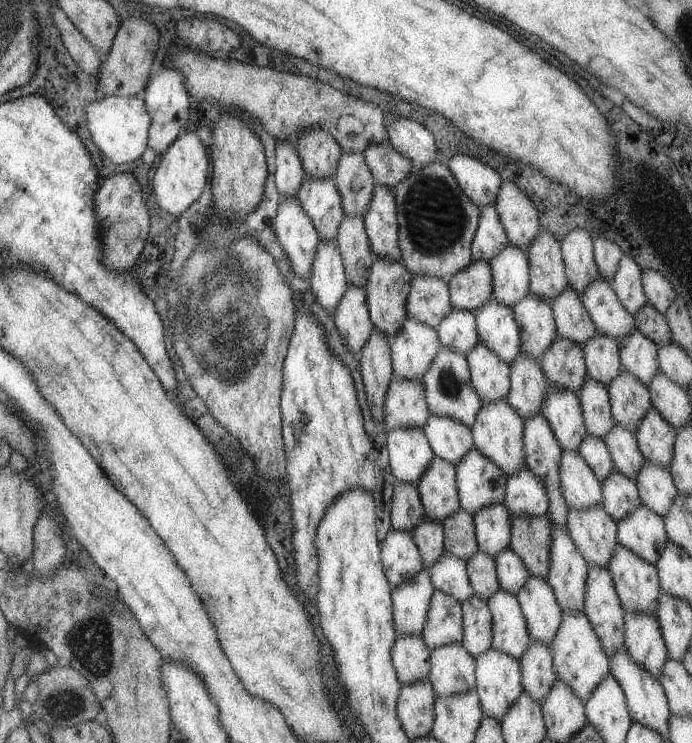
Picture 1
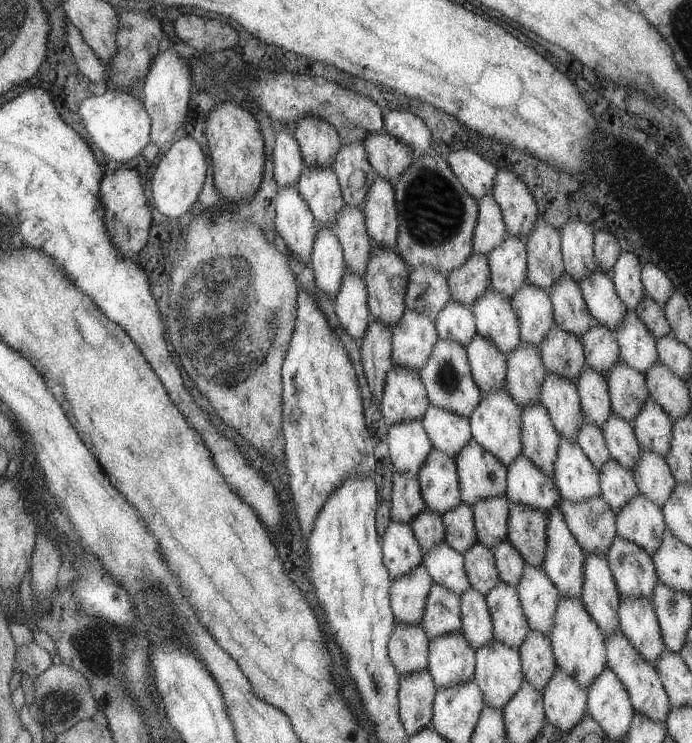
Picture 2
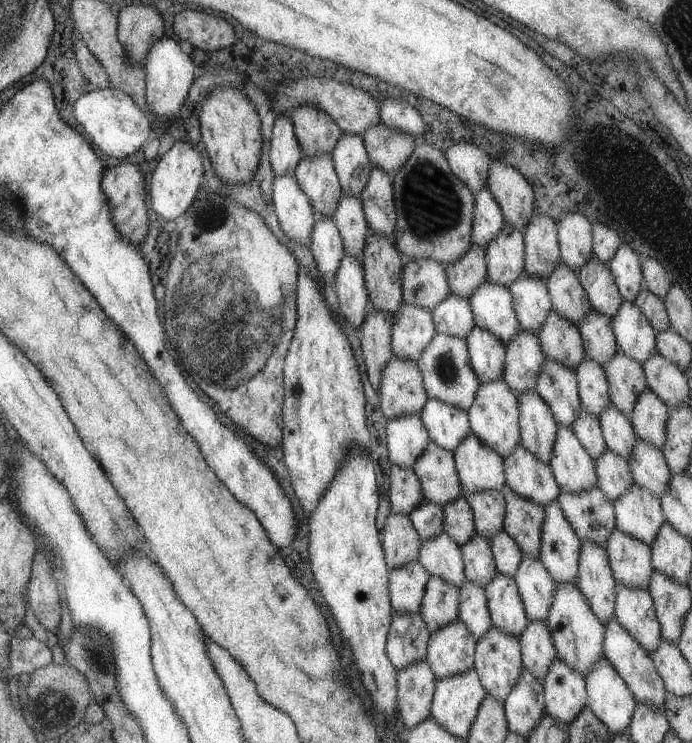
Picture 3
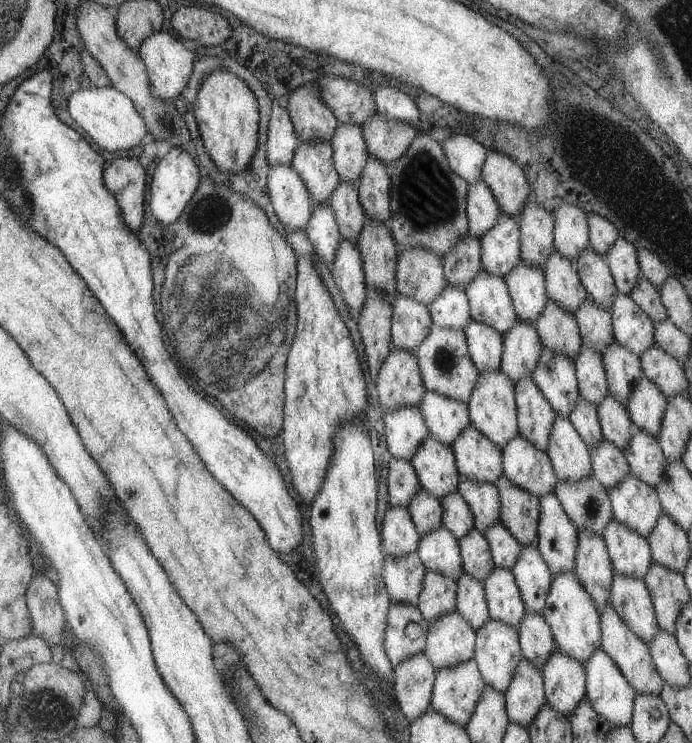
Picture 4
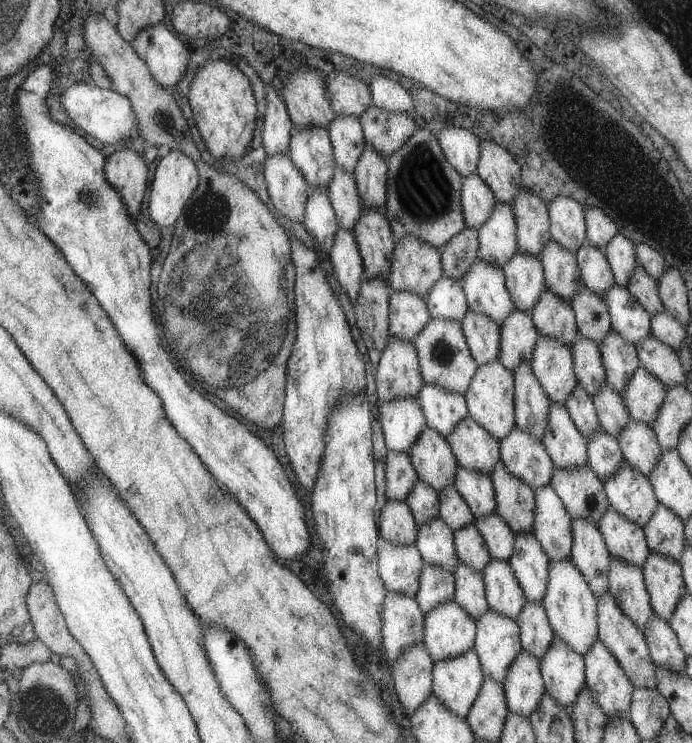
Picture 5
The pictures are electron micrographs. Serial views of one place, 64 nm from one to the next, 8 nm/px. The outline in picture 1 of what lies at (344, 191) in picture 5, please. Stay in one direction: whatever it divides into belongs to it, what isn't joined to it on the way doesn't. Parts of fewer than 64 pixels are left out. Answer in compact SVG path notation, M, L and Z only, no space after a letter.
M344 217L333 241L340 252L348 284L360 289L363 287L364 290L364 286L367 284L369 267L373 264L376 256L371 252L363 221L359 217Z

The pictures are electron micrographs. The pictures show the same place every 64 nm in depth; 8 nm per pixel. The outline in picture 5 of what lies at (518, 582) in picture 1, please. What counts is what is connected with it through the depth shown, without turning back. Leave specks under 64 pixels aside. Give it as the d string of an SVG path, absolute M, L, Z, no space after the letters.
M495 512L489 516L475 519L473 524L483 537L491 559L507 561L514 553L514 532Z

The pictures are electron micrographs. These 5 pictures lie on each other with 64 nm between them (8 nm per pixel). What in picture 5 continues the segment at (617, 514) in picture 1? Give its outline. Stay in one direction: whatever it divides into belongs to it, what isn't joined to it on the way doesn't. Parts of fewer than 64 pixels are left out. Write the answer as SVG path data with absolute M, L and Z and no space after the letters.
M601 428L586 440L586 453L587 466L602 482L617 473L624 463L617 440L605 434Z

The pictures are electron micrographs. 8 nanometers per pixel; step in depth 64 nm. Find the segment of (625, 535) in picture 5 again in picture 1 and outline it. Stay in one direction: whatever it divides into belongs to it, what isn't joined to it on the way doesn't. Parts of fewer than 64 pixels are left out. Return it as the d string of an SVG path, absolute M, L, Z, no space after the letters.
M618 544L606 568L624 612L656 618L662 590L655 567Z

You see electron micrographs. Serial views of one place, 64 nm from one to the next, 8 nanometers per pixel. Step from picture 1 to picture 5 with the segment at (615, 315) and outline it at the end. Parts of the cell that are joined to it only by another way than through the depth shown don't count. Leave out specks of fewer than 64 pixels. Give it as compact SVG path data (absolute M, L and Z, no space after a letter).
M586 243L574 257L581 284L593 295L603 299L605 293L614 285L614 276L605 255L593 245Z

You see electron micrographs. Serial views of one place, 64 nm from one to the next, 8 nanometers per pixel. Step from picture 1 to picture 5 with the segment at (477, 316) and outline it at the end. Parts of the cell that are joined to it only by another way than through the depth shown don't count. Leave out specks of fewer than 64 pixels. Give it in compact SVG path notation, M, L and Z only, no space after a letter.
M477 258L460 282L467 306L474 313L489 317L500 325L514 309L499 267Z

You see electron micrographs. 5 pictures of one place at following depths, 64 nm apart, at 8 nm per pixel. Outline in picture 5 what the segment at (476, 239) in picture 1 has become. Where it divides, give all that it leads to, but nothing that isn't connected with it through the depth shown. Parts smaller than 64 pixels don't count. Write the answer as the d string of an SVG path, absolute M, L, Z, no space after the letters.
M477 173L463 178L460 200L467 228L475 230L490 217L496 204L494 194Z

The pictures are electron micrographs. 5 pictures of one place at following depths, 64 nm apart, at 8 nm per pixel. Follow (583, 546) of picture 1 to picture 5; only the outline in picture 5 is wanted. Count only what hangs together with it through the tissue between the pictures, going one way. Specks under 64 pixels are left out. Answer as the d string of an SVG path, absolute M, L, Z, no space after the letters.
M587 464L578 469L554 467L550 485L572 520L585 519L597 526L601 515L610 506L602 480Z

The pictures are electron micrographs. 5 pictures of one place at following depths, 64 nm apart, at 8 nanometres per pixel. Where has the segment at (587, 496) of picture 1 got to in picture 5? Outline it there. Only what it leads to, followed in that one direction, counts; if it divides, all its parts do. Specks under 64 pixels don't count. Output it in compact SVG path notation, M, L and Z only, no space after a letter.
M550 402L546 431L541 442L557 469L586 466L586 438L571 422L565 406Z

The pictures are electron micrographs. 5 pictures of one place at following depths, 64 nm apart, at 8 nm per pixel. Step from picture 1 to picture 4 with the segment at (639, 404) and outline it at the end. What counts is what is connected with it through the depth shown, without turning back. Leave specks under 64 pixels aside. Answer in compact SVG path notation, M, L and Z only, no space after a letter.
M609 343L601 353L609 394L626 408L633 385L642 375L640 358L619 343Z

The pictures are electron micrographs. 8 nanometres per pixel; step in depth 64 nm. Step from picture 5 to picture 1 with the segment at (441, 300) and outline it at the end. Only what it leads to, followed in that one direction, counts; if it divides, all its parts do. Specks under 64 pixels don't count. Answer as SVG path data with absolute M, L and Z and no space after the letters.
M452 308L435 329L441 345L464 357L478 343L474 316L469 311Z

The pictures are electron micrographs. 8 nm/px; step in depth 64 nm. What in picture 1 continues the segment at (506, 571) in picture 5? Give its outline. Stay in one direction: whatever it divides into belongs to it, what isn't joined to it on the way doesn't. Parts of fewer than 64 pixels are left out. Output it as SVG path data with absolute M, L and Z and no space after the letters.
M499 589L486 605L492 616L490 648L519 661L531 640L517 599Z

